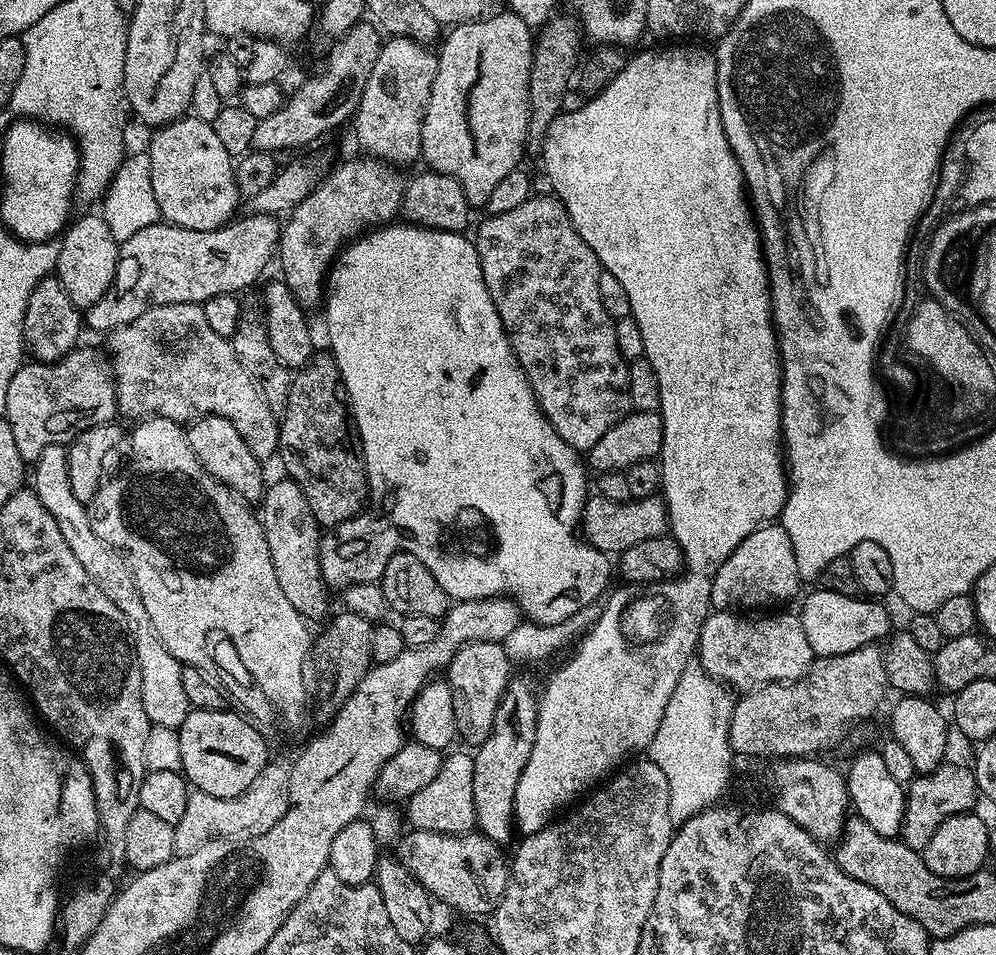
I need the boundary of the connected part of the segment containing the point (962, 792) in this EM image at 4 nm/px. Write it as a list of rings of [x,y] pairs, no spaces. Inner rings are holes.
[[[945,762],[932,772],[921,772],[906,785],[904,793],[904,817],[900,827],[899,839],[903,840],[910,850],[923,853],[926,842],[934,838],[938,826],[946,822],[946,818],[957,816],[963,812],[973,811],[977,806],[978,789],[976,773],[964,764]]]

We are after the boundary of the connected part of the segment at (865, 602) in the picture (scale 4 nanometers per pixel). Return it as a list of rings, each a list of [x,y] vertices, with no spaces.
[[[821,587],[815,591],[805,598],[804,605],[798,608],[798,615],[802,630],[806,630],[806,638],[817,657],[850,654],[850,650],[876,644],[880,639],[883,641],[893,631],[892,616],[880,605],[883,603],[879,599],[834,594]]]

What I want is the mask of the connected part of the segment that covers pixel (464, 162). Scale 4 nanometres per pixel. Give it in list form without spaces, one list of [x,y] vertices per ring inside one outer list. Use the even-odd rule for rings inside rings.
[[[511,10],[503,11],[455,25],[449,31],[452,33],[443,37],[438,48],[434,90],[422,126],[423,163],[428,163],[425,165],[431,171],[450,174],[450,178],[458,181],[472,206],[487,205],[494,186],[510,170],[521,167],[520,159],[528,144],[528,71],[532,68],[534,32],[528,29],[529,21],[525,17]]]

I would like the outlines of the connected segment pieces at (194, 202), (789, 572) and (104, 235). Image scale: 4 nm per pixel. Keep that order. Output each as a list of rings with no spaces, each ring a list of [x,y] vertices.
[[[183,116],[159,127],[146,148],[152,191],[161,217],[184,229],[218,229],[228,224],[239,209],[242,195],[236,182],[233,157],[219,141],[209,121]]]
[[[773,522],[754,530],[754,534],[747,536],[738,546],[738,550],[734,550],[730,558],[726,558],[726,562],[712,580],[712,602],[720,610],[768,610],[773,606],[787,605],[784,603],[795,598],[800,583],[802,577],[798,570],[798,558],[794,558],[790,534],[786,534],[786,530],[779,523]]]
[[[103,215],[84,216],[81,220],[73,219],[70,227],[63,233],[54,274],[62,282],[62,286],[66,286],[70,302],[74,302],[78,309],[87,310],[112,287],[119,257],[120,244],[111,234]]]

